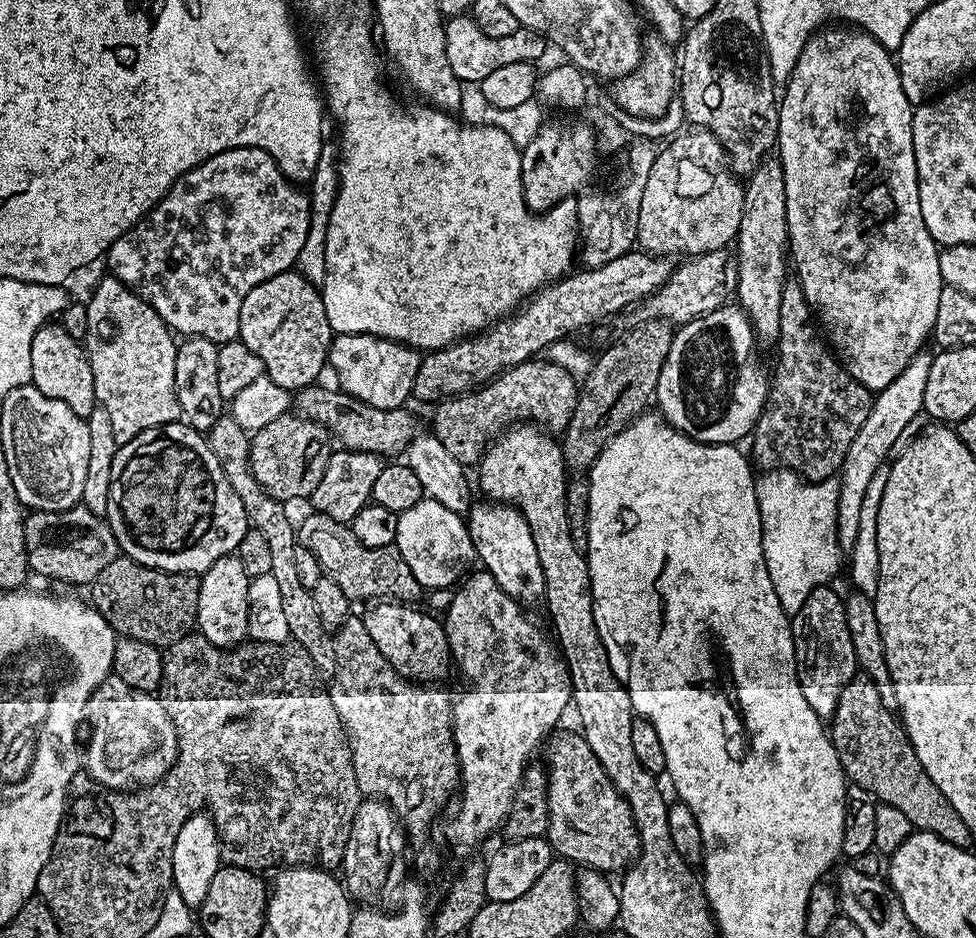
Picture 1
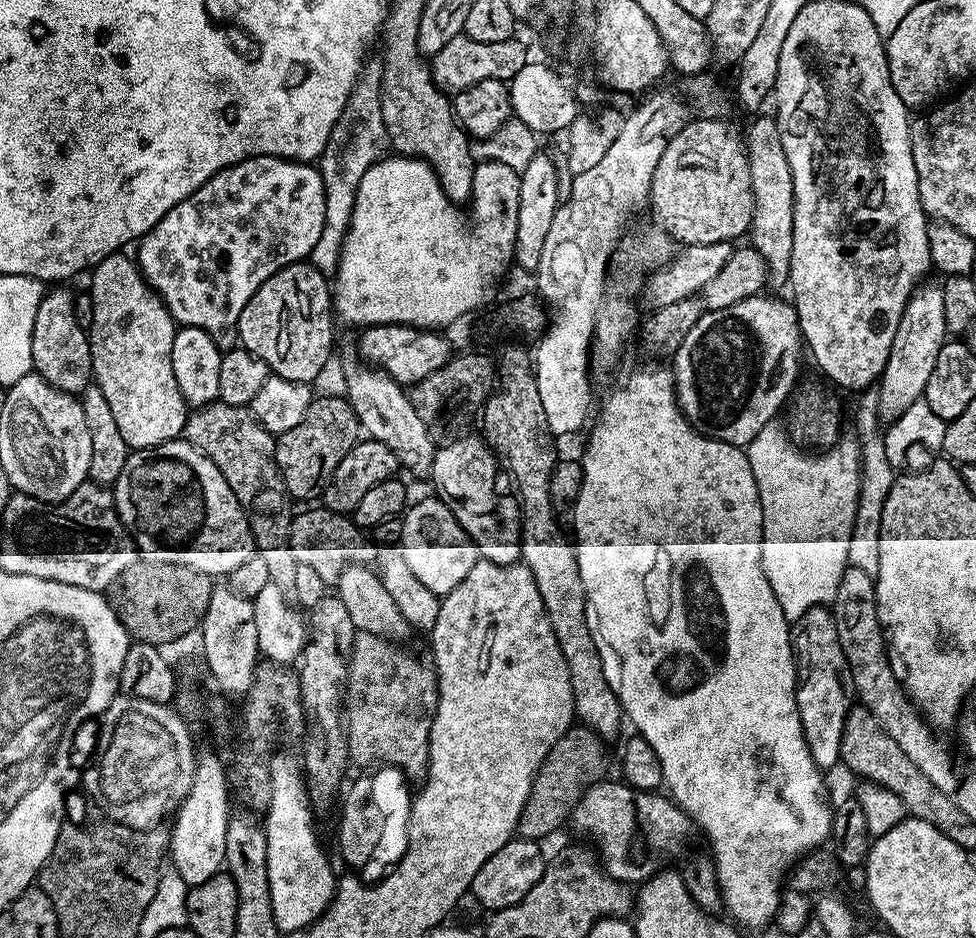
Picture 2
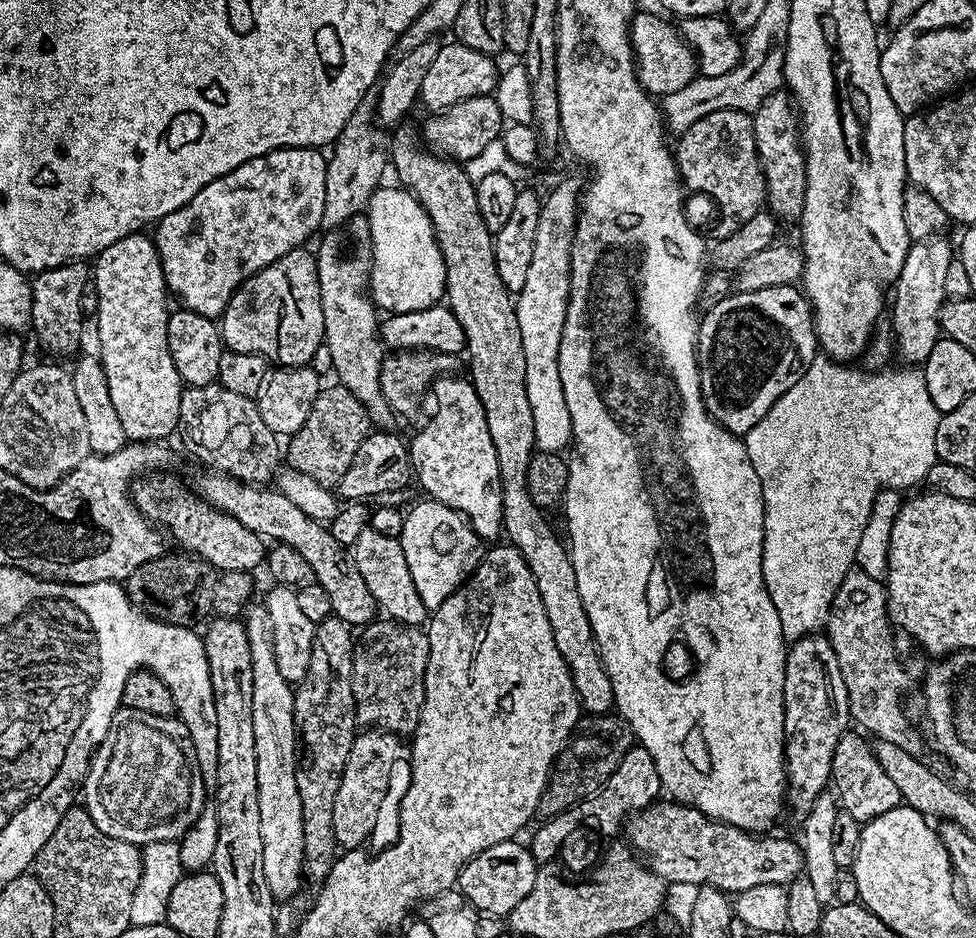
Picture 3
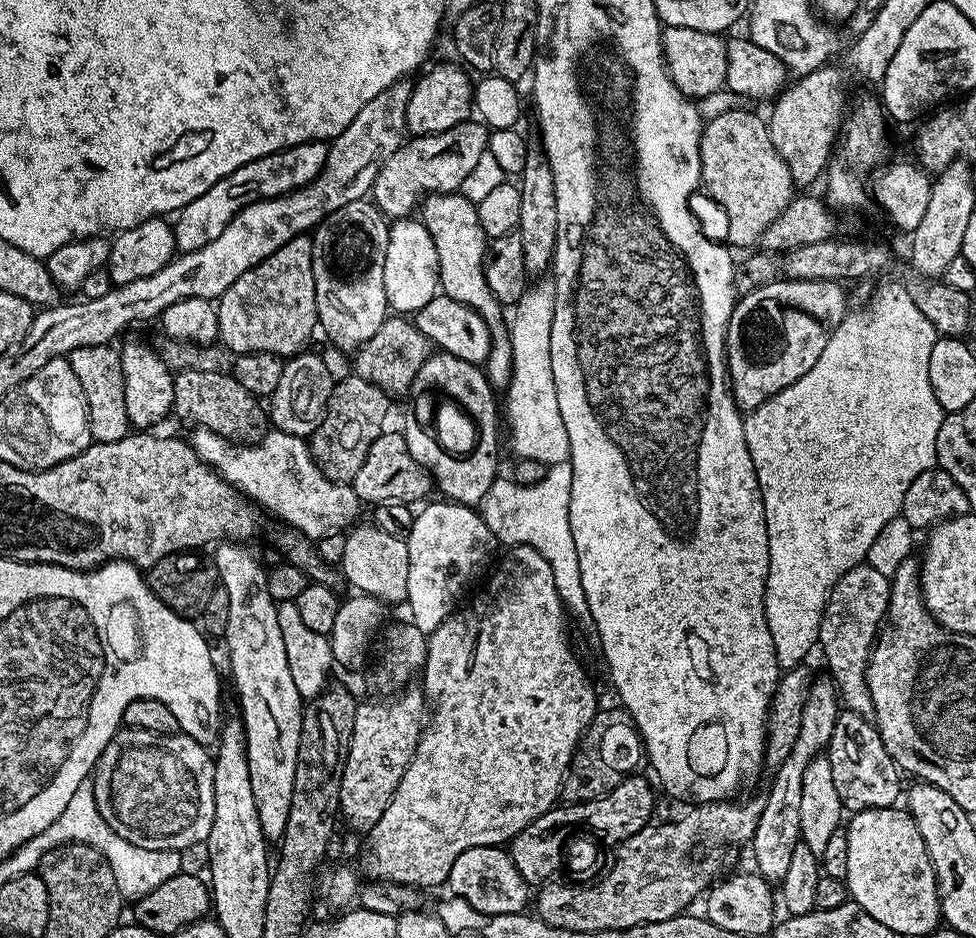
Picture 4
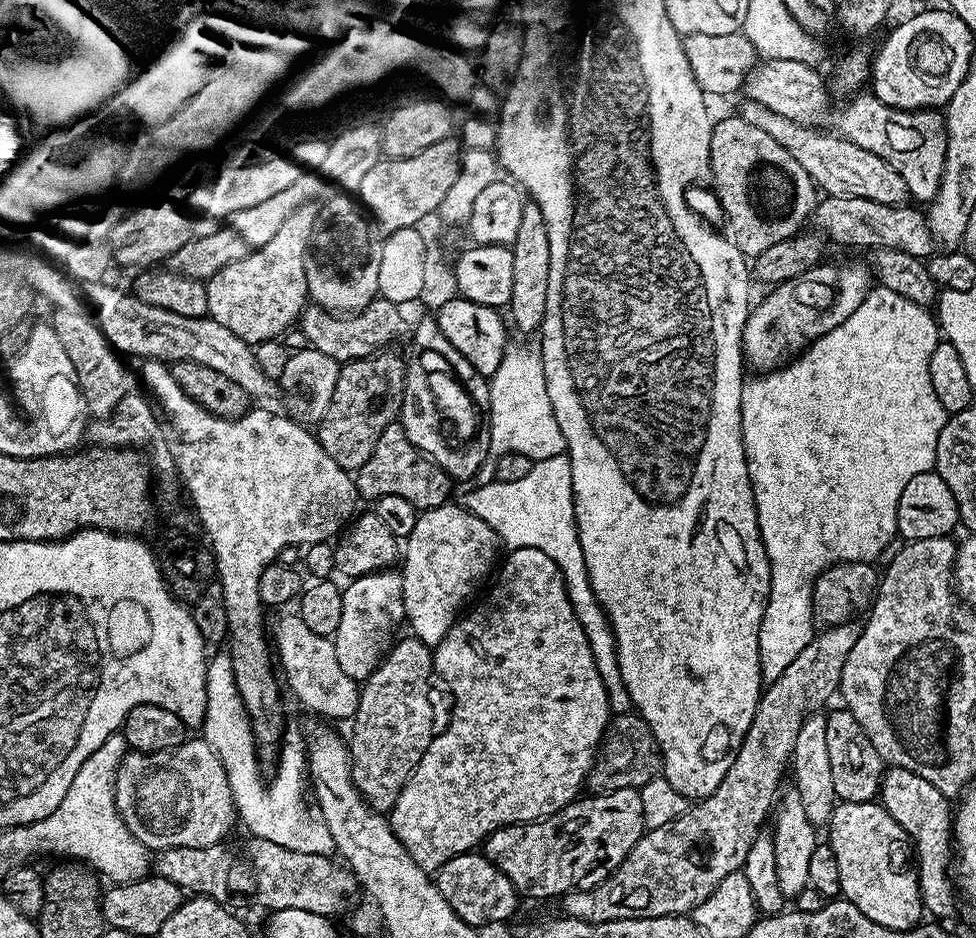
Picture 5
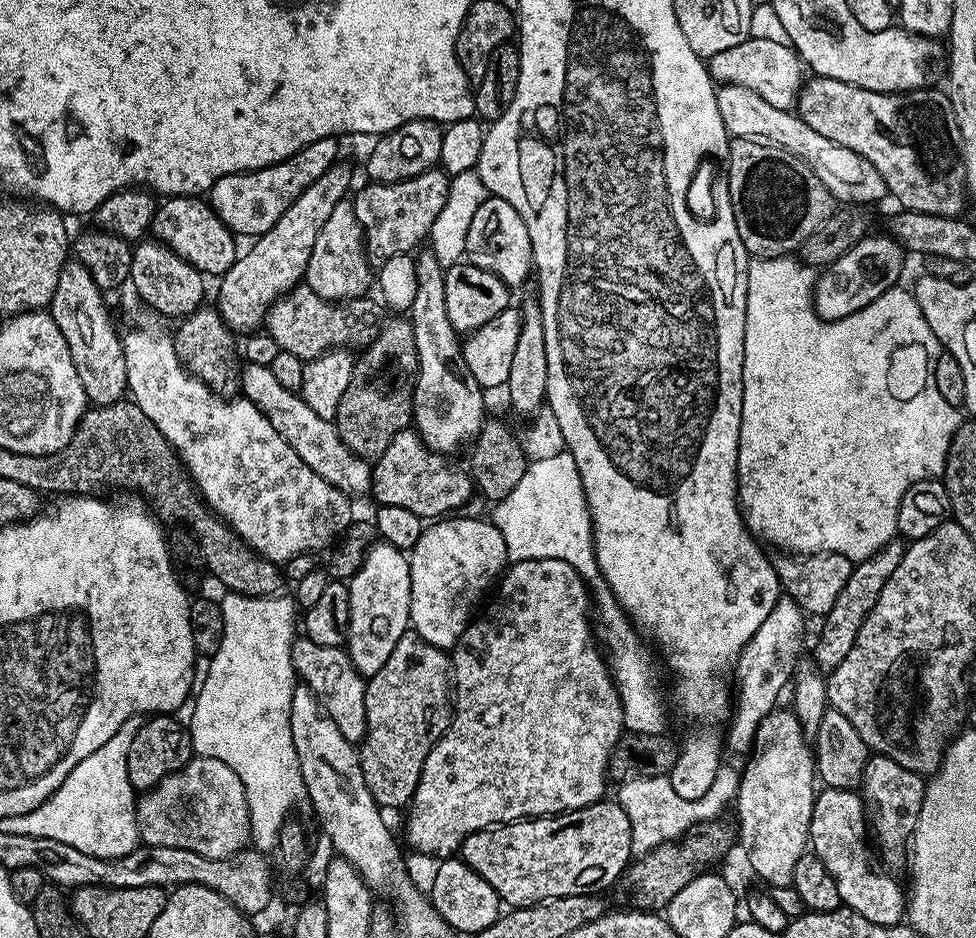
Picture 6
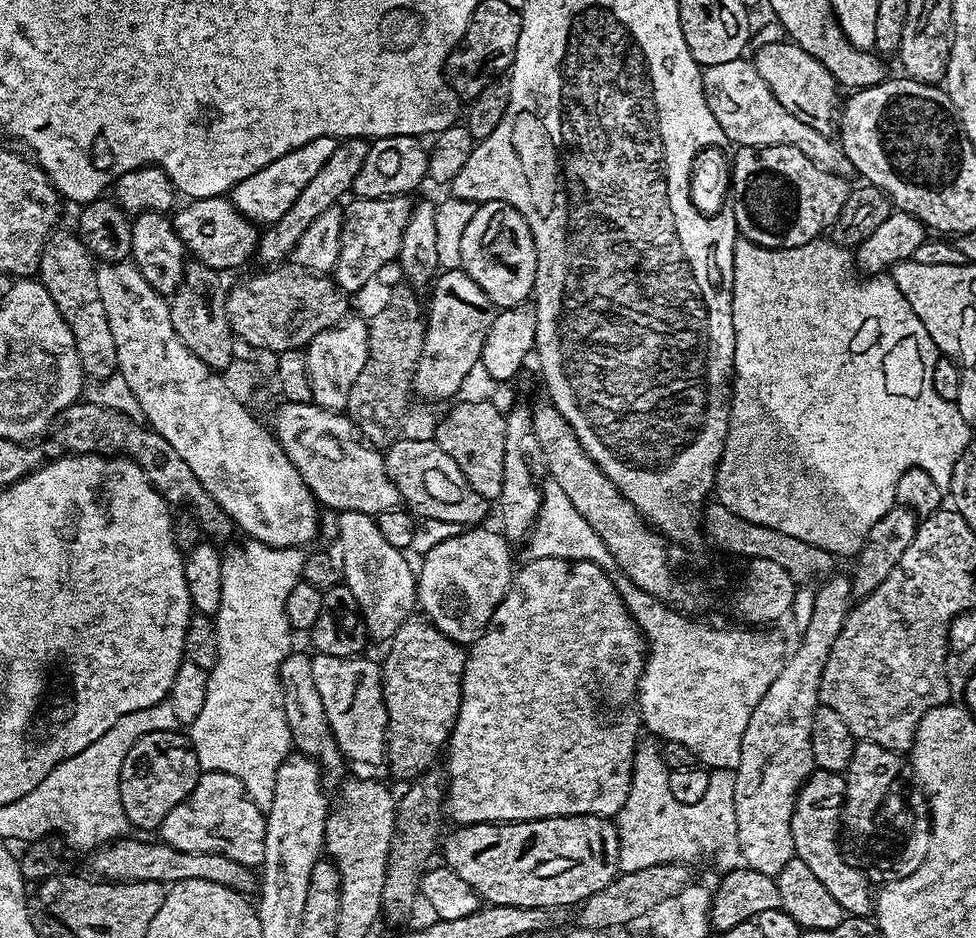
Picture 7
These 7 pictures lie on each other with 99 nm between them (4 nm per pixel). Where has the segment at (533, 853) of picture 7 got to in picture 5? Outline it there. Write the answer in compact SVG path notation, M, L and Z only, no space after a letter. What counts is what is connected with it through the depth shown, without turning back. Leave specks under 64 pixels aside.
M619 788L613 792L602 792L599 794L588 795L592 796L586 797L587 795L585 795L583 798L577 798L573 800L572 803L567 804L561 812L555 812L554 815L546 816L543 820L526 824L507 824L505 828L494 830L490 835L488 835L488 839L484 841L482 845L483 856L485 856L485 858L490 862L494 862L494 866L498 866L498 870L502 870L502 874L506 874L506 878L510 878L510 882L515 886L517 893L519 893L521 897L533 896L536 900L544 900L547 896L556 896L556 898L560 898L563 897L564 893L581 887L586 881L592 884L597 884L607 880L610 875L609 872L617 868L622 861L625 860L630 850L633 849L633 846L636 845L644 836L646 827L644 825L643 818L642 798L640 797L640 793L637 789Z

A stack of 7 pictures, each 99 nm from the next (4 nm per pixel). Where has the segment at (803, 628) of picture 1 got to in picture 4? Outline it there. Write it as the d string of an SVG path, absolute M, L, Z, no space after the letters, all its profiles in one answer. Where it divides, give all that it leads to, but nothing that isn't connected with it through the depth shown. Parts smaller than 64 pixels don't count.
M813 679L806 698L806 706L802 706L802 718L794 748L790 750L790 754L786 754L781 764L775 765L776 777L773 778L772 785L764 796L764 809L758 818L758 830L754 830L754 838L750 845L752 856L756 859L755 871L769 882L784 881L786 870L790 866L790 857L802 842L799 830L802 778L811 760L827 749L830 738L834 734L836 719L842 711L836 685L831 679L823 679Z

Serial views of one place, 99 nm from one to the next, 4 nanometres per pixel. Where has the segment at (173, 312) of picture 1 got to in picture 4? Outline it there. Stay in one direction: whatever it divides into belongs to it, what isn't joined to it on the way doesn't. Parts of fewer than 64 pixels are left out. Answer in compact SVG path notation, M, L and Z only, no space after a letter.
M312 140L309 144L285 148L283 152L263 156L234 170L234 174L222 178L214 186L210 186L206 194L194 198L194 202L180 209L174 220L177 249L180 252L193 252L214 242L214 238L218 238L218 234L226 230L228 223L255 200L273 200L276 196L284 196L287 192L303 188L323 170L327 157L328 144L323 140Z

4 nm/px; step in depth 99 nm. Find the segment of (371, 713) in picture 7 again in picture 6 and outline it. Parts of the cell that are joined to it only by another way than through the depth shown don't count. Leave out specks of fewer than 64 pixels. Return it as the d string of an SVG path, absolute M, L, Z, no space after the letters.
M297 638L292 642L292 665L297 677L310 686L310 690L320 699L324 711L334 718L334 726L342 730L342 738L359 745L368 732L366 726L366 683L358 669L352 665L343 647L331 648L318 646L306 638Z

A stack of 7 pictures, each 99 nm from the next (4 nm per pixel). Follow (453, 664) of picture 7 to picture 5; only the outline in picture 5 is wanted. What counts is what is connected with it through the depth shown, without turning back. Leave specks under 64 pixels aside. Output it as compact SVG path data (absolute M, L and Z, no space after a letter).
M415 638L397 639L380 667L360 688L358 710L350 724L352 781L375 812L391 813L398 802L398 794L402 794L422 754L426 754L430 746L434 727L428 679L433 676L433 649Z

